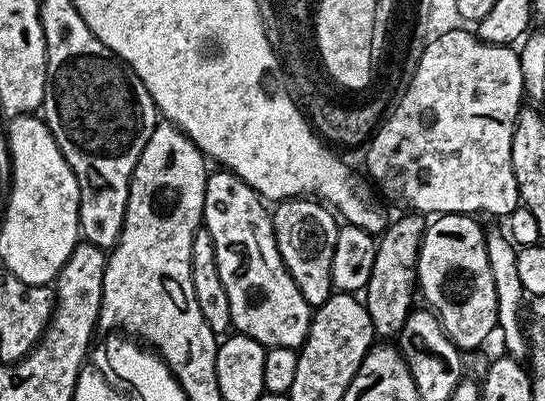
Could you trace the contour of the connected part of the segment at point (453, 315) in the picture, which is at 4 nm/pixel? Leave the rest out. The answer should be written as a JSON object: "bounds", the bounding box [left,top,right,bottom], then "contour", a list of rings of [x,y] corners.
{"bounds":[416,213,496,349],"contour":[[[445,213],[427,222],[424,238],[416,260],[416,283],[419,296],[424,296],[423,304],[435,313],[442,323],[446,335],[457,349],[479,349],[491,335],[496,324],[496,288],[494,275],[490,275],[490,259],[486,259],[486,229],[479,225],[475,216],[466,213]]]}

